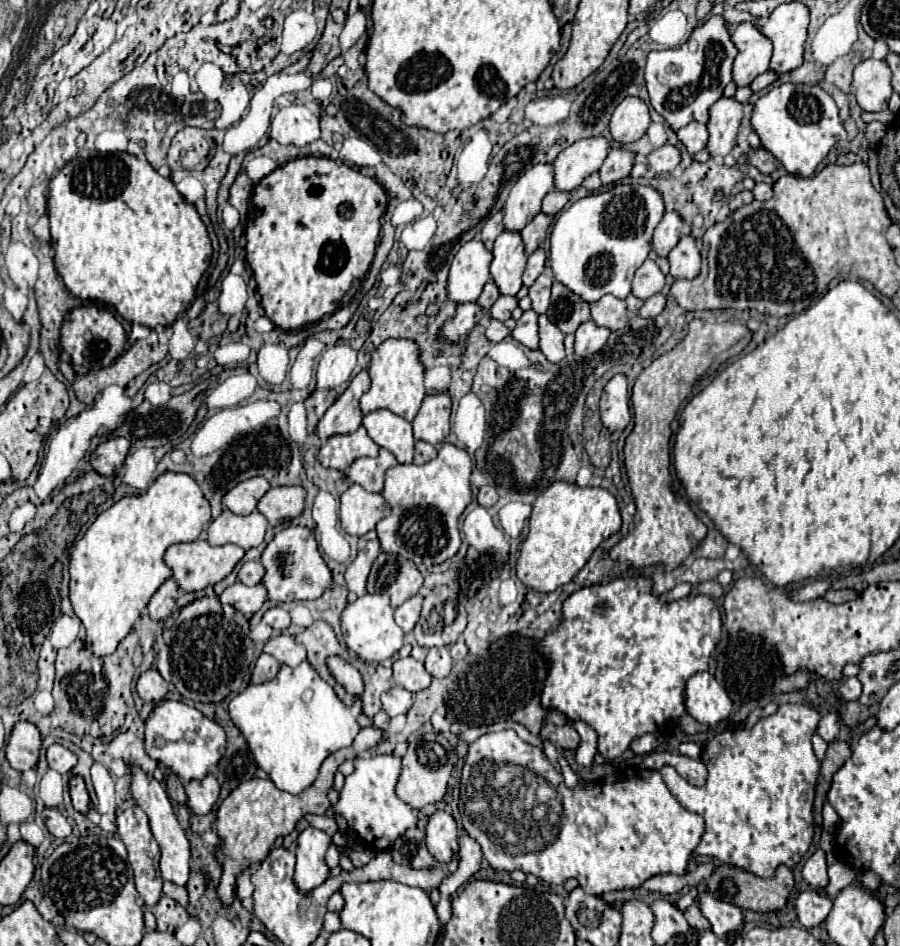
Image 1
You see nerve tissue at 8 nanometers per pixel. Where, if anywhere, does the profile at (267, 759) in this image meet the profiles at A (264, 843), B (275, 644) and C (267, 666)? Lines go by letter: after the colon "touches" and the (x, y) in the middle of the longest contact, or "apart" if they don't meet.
A: touches (318, 771)
B: touches (293, 666)
C: touches (266, 681)

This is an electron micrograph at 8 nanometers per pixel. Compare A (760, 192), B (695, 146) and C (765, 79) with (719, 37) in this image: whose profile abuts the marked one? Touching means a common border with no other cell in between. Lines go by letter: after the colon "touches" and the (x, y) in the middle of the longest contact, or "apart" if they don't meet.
A: apart
B: touches (689, 124)
C: apart

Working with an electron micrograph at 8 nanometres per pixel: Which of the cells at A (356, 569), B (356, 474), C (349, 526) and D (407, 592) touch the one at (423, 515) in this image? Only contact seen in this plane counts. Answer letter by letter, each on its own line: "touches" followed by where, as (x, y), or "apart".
A: touches (379, 544)
B: touches (384, 476)
C: touches (387, 514)
D: touches (414, 564)

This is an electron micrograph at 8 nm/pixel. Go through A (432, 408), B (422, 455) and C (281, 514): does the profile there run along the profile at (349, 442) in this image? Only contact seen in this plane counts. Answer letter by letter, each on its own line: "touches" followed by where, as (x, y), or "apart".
A: apart
B: apart
C: apart

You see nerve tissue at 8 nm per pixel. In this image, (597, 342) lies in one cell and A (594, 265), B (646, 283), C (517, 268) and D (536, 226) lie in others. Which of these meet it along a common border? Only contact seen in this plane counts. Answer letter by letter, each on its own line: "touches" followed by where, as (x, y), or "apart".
A: apart
B: apart
C: apart
D: apart

